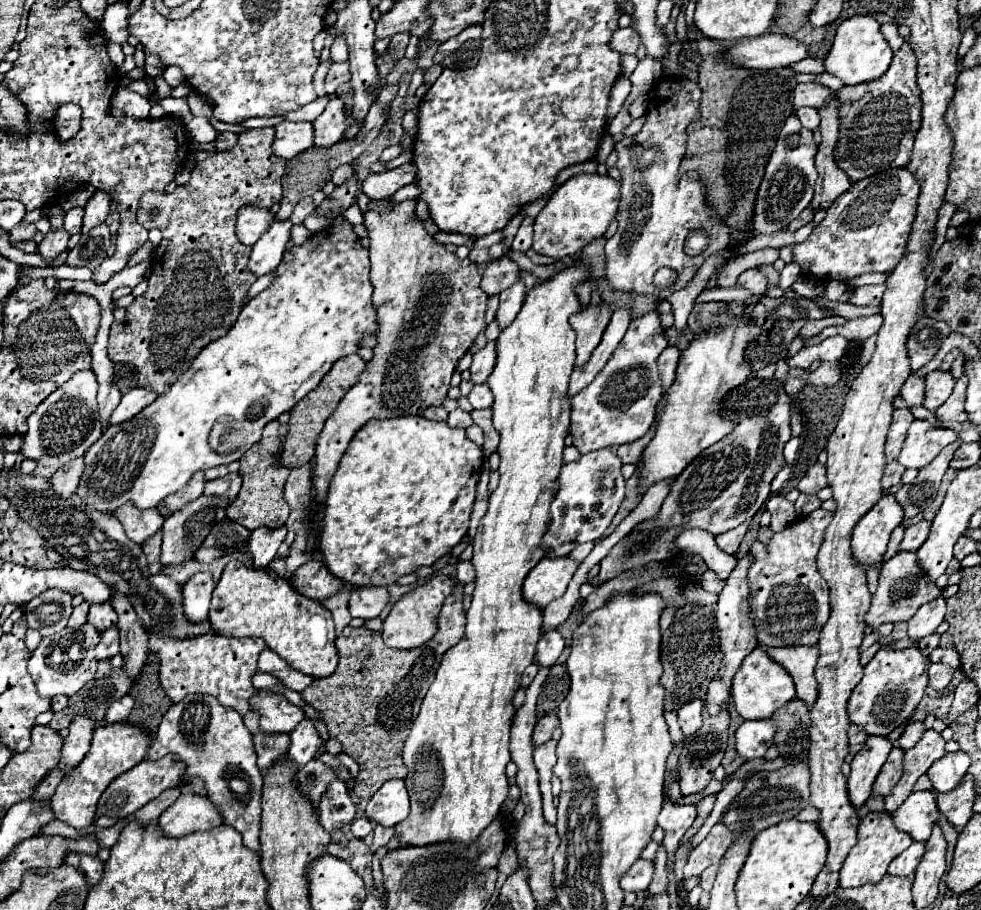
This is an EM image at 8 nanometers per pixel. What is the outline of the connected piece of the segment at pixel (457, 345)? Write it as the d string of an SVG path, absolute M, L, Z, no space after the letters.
M384 199L370 201L370 213L364 215L364 225L368 227L370 237L370 281L374 285L372 305L378 313L378 343L374 347L374 357L366 363L356 385L344 395L344 399L336 405L334 413L326 419L326 425L318 437L312 489L316 499L320 499L320 505L324 503L330 479L354 433L370 419L420 415L426 407L442 405L450 389L450 377L456 369L456 363L486 327L484 311L488 295L480 289L480 273L476 265L470 259L458 259L444 245L436 243L432 235L426 233L422 221L416 219L414 209L416 201L390 203L390 199Z

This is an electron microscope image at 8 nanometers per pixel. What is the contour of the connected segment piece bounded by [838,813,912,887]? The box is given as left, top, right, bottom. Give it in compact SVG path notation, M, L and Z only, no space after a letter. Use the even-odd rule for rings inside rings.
M868 813L860 819L858 827L858 841L848 853L842 869L840 869L840 887L860 887L860 885L874 885L878 883L888 869L888 863L898 857L904 849L912 845L912 837L902 833L894 827L892 817L888 813Z

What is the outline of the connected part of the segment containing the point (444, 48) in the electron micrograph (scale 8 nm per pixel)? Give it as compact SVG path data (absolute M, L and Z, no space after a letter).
M468 25L462 33L444 41L438 47L434 55L434 63L440 63L442 67L452 67L452 69L474 67L476 59L480 57L480 35L482 35L480 25Z

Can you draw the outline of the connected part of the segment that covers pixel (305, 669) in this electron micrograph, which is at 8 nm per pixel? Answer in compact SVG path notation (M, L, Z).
M230 561L212 593L212 631L224 637L260 637L288 665L312 677L328 677L338 665L334 647L334 621L318 601L312 601L290 587L290 583L270 569L256 569L252 561Z

